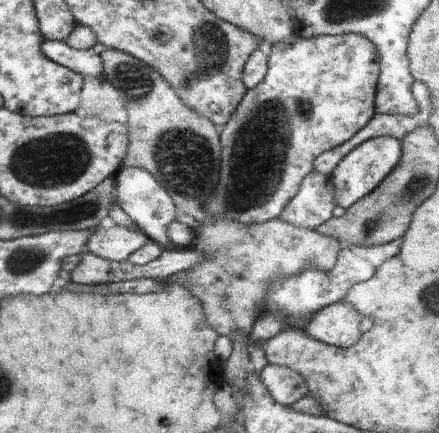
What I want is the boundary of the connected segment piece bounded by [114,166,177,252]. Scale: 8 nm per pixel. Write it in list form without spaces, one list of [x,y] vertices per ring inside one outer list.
[[[122,166],[116,173],[114,201],[130,216],[137,228],[148,236],[149,240],[158,244],[162,250],[172,252],[173,247],[168,238],[168,224],[174,218],[177,209],[172,197],[156,182],[156,179],[144,168],[132,168]]]

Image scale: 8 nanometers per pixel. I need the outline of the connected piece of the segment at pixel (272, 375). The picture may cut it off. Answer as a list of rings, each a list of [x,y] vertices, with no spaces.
[[[266,365],[260,374],[264,388],[270,398],[284,406],[294,404],[303,396],[308,395],[306,380],[297,372],[280,365]]]

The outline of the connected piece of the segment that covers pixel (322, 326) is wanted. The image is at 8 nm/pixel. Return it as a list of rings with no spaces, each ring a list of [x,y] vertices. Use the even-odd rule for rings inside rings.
[[[337,301],[316,312],[304,328],[304,334],[315,341],[338,348],[350,348],[360,338],[363,315],[352,304]]]

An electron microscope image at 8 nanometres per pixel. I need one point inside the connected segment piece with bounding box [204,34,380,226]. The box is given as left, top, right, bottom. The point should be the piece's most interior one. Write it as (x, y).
(317, 92)

